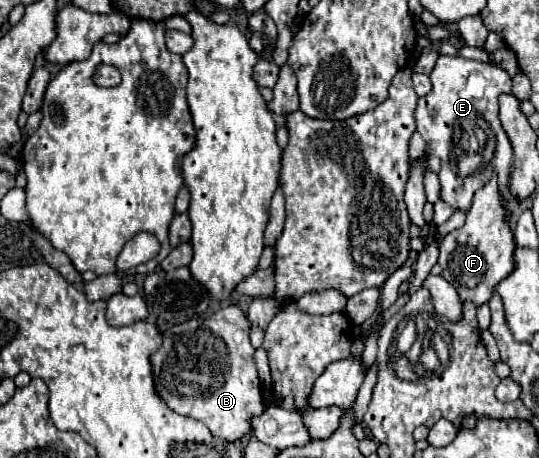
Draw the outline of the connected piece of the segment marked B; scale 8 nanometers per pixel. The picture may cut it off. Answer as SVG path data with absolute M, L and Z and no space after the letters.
M225 306L203 320L189 320L163 332L163 346L153 354L157 392L177 414L203 422L213 436L237 442L253 426L251 420L265 412L261 382L249 342L249 320L239 306Z

